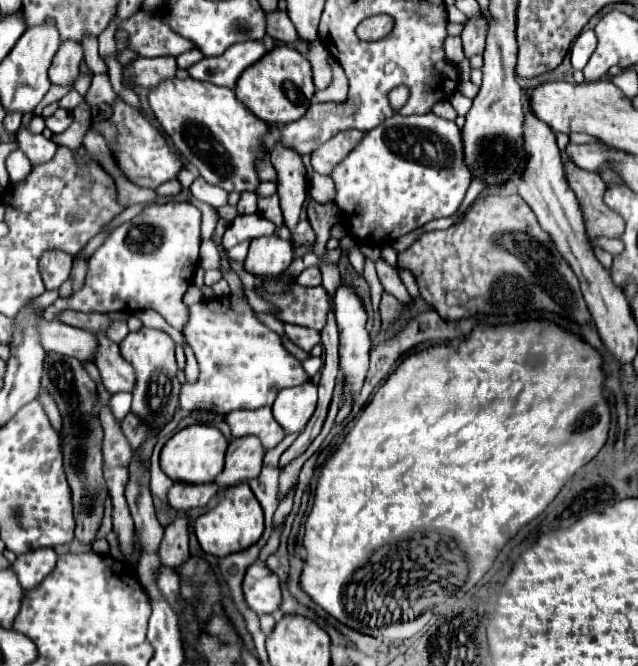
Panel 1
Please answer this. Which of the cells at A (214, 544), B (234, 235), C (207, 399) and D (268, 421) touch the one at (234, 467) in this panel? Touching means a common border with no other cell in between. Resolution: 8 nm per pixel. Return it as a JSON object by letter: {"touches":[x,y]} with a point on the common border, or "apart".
{"A":{"touches":[236,483]},"B":"apart","C":"apart","D":{"touches":[252,435]}}

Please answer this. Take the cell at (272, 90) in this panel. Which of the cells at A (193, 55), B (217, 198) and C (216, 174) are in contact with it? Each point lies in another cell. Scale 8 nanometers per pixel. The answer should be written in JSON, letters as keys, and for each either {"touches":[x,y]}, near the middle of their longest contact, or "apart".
{"A":"apart","B":"apart","C":{"touches":[249,109]}}

